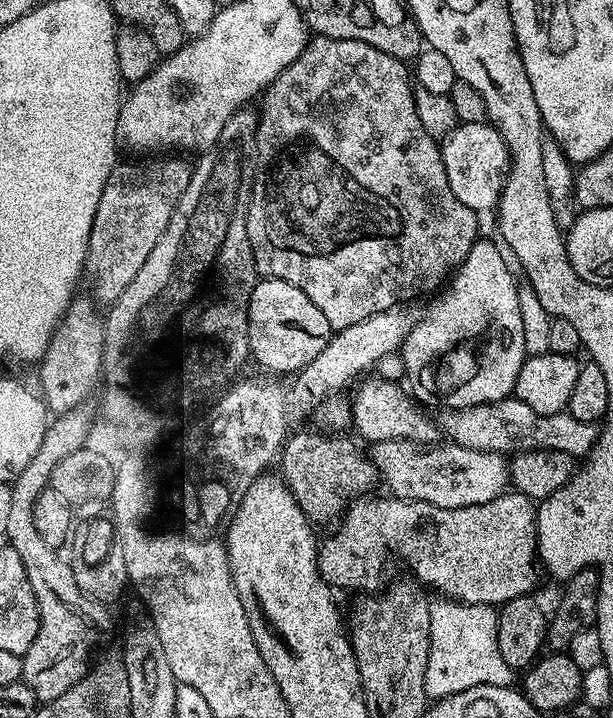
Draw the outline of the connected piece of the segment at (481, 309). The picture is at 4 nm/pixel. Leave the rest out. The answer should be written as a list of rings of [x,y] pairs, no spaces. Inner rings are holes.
[[[477,239],[470,254],[466,254],[458,271],[451,277],[450,283],[439,293],[440,301],[429,310],[428,317],[421,324],[413,323],[409,327],[408,337],[404,339],[402,357],[406,380],[412,383],[411,395],[429,409],[451,410],[496,404],[500,400],[509,399],[516,391],[518,372],[522,370],[526,359],[518,280],[512,277],[508,269],[509,261],[501,245],[493,240]]]

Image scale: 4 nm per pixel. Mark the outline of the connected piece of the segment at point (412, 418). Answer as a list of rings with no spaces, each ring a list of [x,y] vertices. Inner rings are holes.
[[[377,374],[369,375],[355,385],[356,393],[350,396],[351,427],[356,428],[355,435],[361,441],[368,440],[369,445],[383,440],[405,440],[421,446],[435,446],[441,443],[442,429],[439,423],[433,417],[431,420],[427,416],[429,413],[405,389],[404,393],[399,387],[401,385],[397,381],[384,380]]]

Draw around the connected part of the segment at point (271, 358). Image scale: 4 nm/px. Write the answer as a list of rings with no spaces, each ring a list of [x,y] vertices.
[[[257,279],[248,303],[248,350],[253,361],[257,360],[272,374],[295,374],[314,362],[332,341],[334,333],[322,310],[290,282]]]

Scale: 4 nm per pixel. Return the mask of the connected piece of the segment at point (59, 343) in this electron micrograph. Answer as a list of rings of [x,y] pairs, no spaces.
[[[91,299],[78,300],[64,313],[64,319],[53,332],[48,348],[38,364],[38,392],[52,414],[77,411],[83,405],[80,403],[91,394],[92,387],[98,384],[102,376],[100,367],[104,357],[104,322],[101,313],[92,309]]]

